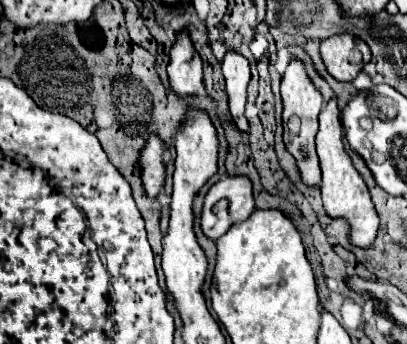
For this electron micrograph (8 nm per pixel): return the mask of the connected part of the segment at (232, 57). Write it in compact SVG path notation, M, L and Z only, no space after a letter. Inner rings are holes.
M228 50L224 60L222 60L222 72L226 78L226 92L230 98L230 114L236 122L236 126L246 132L248 130L248 120L244 118L244 106L246 106L246 96L248 96L248 84L250 84L250 62L244 58L240 52Z

